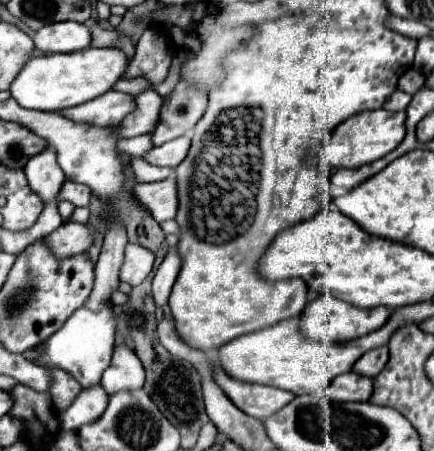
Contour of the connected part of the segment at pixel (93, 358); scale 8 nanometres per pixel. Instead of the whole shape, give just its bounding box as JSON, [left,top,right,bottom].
[34,220,128,386]

